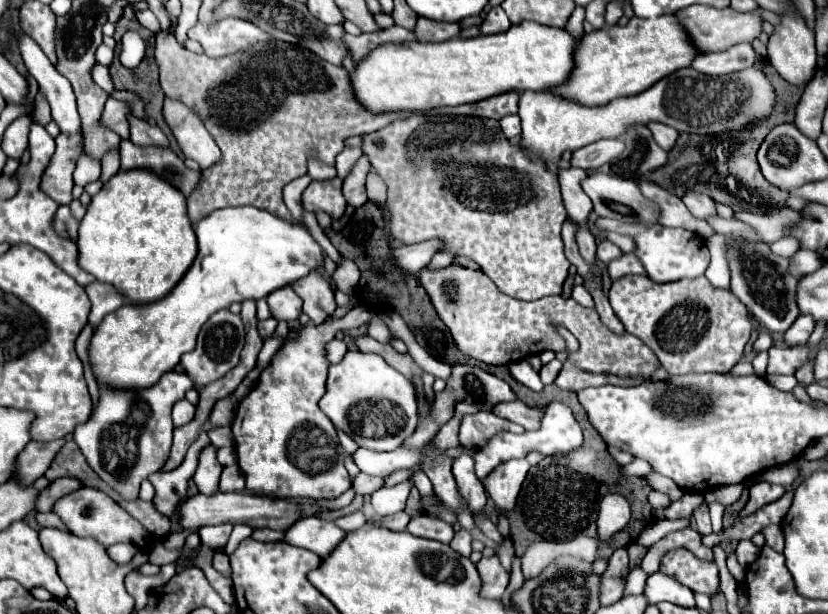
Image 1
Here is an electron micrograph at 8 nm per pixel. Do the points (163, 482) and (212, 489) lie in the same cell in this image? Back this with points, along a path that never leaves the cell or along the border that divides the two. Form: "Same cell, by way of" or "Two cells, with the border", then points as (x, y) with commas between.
Two cells, with the border (193, 479), (194, 473), (198, 468), (198, 459), (200, 453), (206, 447), (209, 447), (210, 443)

